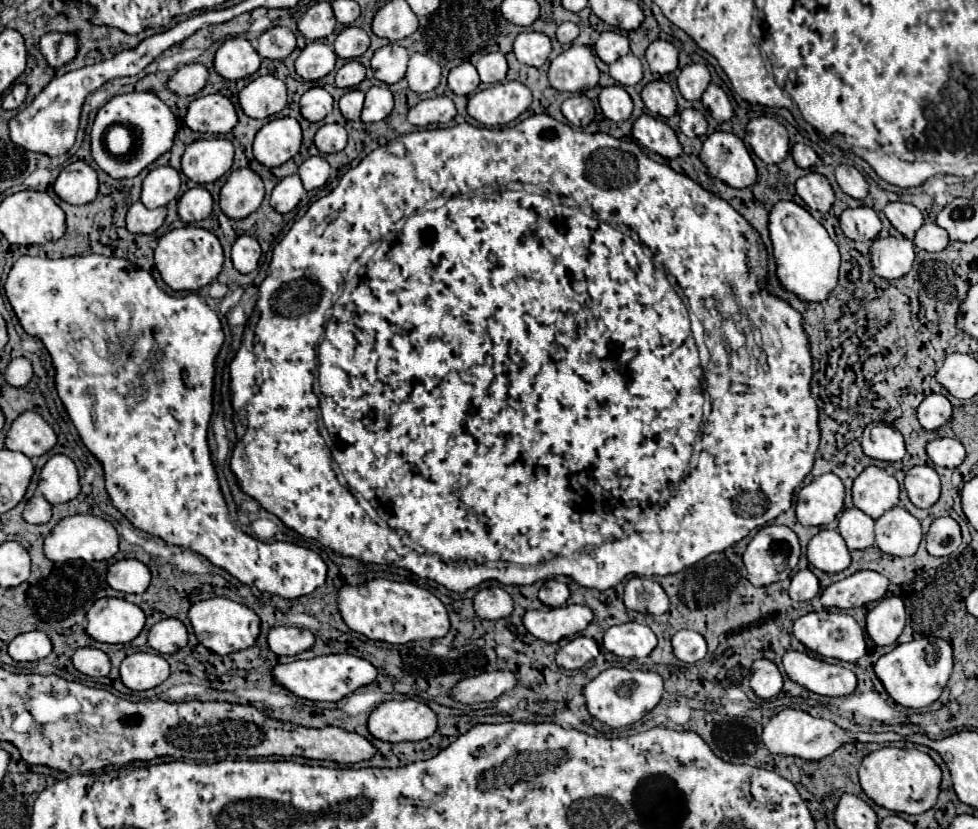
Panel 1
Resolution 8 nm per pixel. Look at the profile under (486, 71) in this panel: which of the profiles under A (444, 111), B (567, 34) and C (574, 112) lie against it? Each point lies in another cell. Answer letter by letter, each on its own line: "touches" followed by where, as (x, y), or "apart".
A: apart
B: apart
C: apart

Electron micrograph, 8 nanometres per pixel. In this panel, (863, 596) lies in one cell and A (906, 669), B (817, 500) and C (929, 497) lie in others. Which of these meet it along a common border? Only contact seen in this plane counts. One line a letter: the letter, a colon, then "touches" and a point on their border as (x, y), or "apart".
A: apart
B: apart
C: apart

